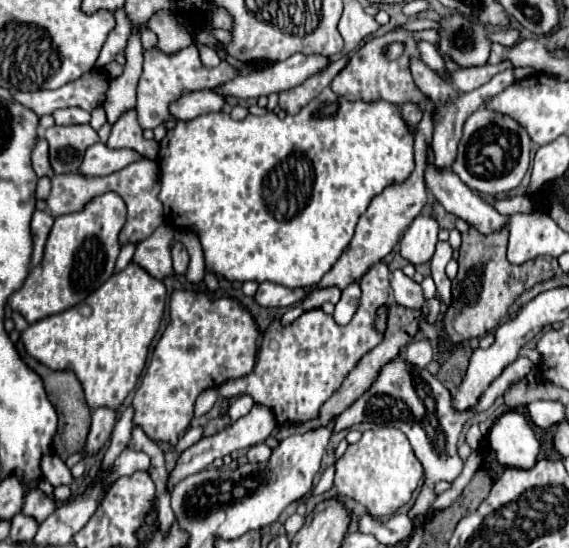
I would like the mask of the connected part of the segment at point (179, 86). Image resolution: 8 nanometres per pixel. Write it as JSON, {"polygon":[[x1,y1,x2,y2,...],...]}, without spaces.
{"polygon":[[194,43,190,47,180,49,174,55,166,55,154,45,152,49,144,51,144,73,140,75,140,83,138,83,136,111,138,111,140,127,152,129,156,125,162,125,164,119,172,119,172,115,168,113,168,103,172,103,174,99,178,99,188,91,212,89,230,81,232,75,236,75,236,71,226,61,222,61,218,67,204,67,200,61,198,47]]}

